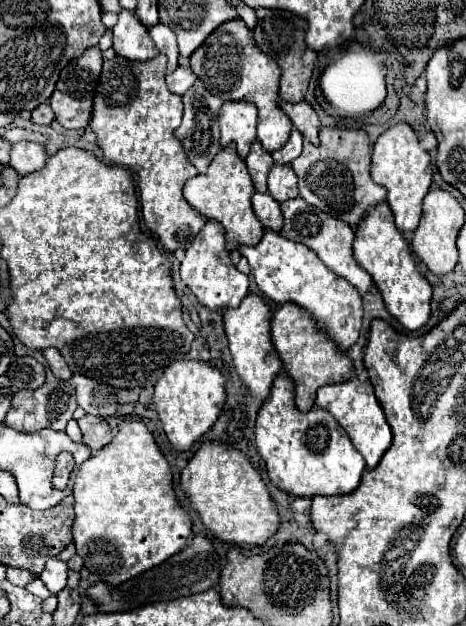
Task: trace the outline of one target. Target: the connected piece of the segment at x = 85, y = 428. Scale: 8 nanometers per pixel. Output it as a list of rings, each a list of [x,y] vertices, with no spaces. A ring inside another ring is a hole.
[[[84,415],[80,421],[80,431],[82,431],[82,443],[90,447],[92,451],[102,449],[112,441],[112,429],[106,423],[104,417],[94,417],[94,415]]]

